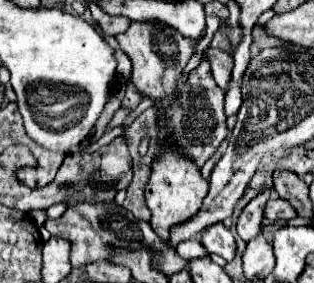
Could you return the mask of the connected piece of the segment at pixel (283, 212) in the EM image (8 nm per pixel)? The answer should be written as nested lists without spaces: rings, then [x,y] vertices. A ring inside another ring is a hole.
[[[270,198],[264,206],[264,218],[270,222],[278,222],[278,220],[290,220],[296,218],[296,210],[280,198]]]

